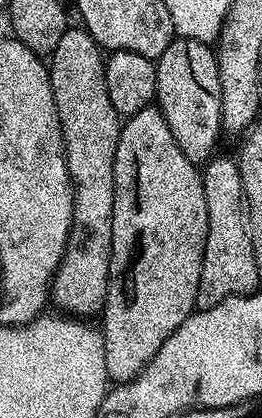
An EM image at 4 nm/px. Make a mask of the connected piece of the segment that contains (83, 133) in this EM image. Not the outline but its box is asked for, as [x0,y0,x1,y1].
[49,25,121,317]

